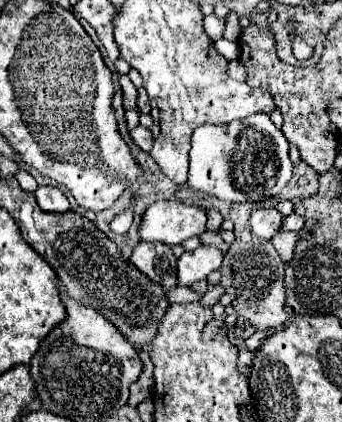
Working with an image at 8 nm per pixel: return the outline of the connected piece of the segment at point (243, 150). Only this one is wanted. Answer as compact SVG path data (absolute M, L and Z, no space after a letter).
M258 112L224 126L202 124L192 132L188 186L228 202L258 202L280 194L292 176L288 140L268 114Z

